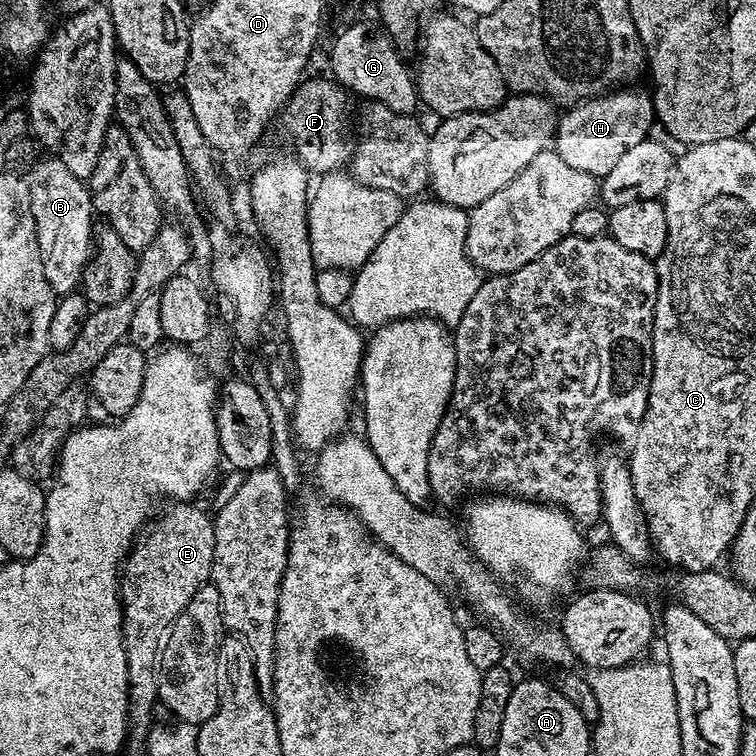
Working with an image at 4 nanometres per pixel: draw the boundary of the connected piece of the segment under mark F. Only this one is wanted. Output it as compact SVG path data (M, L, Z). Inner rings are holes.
M325 76L305 79L278 118L278 126L292 139L300 163L316 174L347 169L358 143L357 133L352 133L353 97L343 84Z

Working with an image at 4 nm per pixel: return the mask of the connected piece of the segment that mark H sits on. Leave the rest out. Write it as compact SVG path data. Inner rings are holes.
M609 90L590 100L582 100L571 105L565 116L563 113L559 117L554 150L562 162L574 166L574 170L580 170L582 174L603 178L618 166L626 150L649 139L654 123L652 97L647 91L628 91L632 90Z

